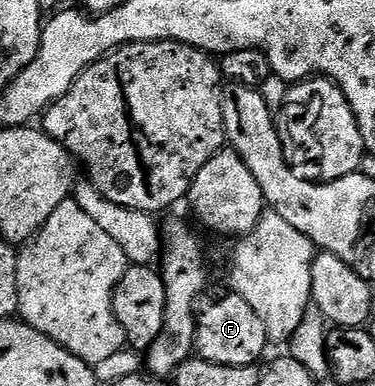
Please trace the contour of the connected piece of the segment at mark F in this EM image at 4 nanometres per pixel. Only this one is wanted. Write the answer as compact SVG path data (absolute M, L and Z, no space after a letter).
M235 293L215 302L206 300L200 305L196 319L196 353L202 360L217 365L252 367L268 351L268 331L253 308Z

